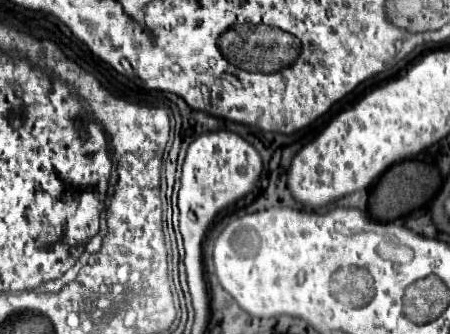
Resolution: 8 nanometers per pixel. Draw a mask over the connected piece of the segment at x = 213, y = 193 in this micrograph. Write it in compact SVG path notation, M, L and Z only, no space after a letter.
M228 129L206 131L190 143L182 165L178 191L179 231L184 237L184 249L186 249L184 265L186 265L190 293L206 293L204 267L202 267L202 239L210 221L220 209L238 201L248 191L252 191L260 171L262 171L262 159L258 151L238 133L232 133Z

